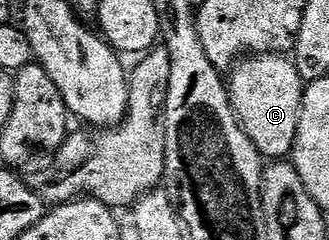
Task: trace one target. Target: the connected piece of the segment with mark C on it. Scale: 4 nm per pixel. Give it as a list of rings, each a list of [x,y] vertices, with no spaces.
[[[256,53],[241,58],[231,68],[227,85],[228,96],[240,119],[240,126],[261,156],[268,161],[280,161],[291,156],[306,86],[295,62],[280,53]]]

